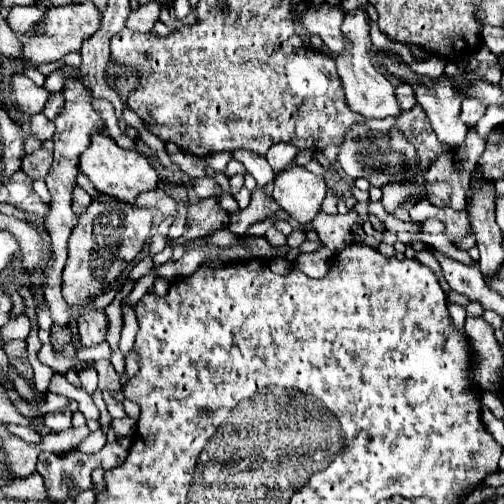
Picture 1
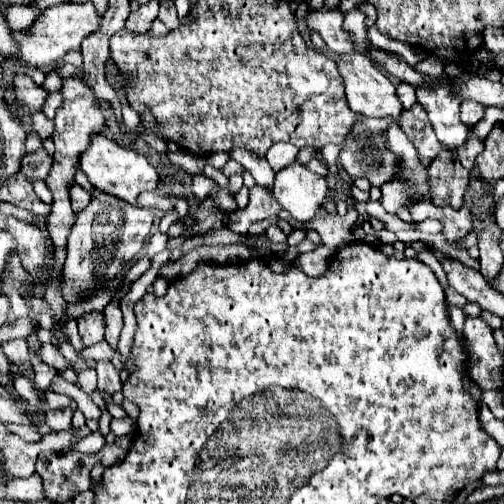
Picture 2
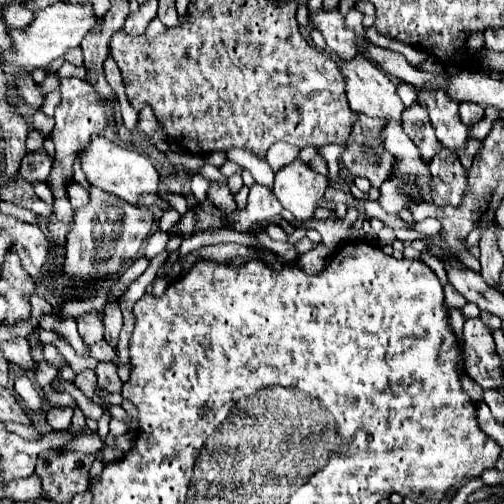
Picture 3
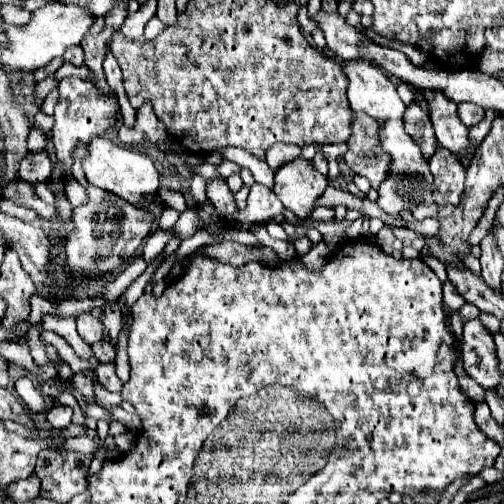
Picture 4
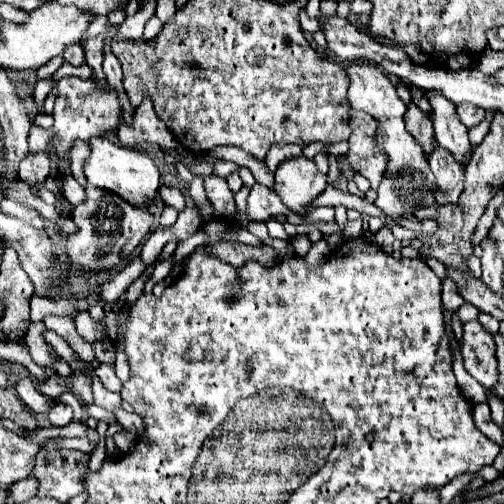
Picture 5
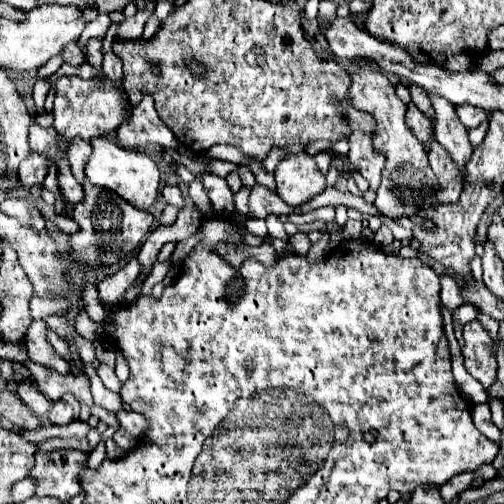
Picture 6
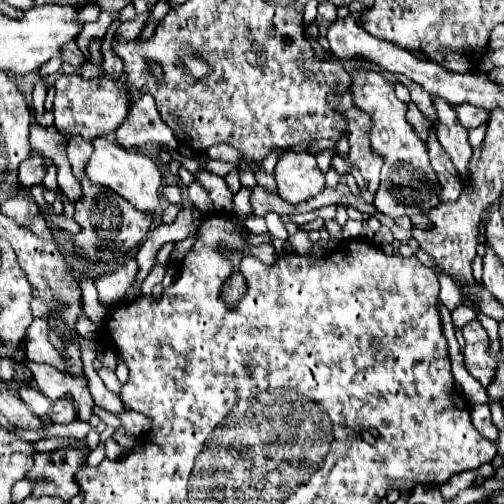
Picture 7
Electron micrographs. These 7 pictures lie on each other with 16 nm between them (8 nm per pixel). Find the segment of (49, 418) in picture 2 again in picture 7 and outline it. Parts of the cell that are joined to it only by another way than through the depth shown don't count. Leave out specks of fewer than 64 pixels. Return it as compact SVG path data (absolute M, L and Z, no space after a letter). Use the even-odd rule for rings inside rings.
M58 398L56 402L52 402L50 408L50 420L58 422L58 424L70 424L74 420L78 420L78 414L74 410L74 404L66 398Z

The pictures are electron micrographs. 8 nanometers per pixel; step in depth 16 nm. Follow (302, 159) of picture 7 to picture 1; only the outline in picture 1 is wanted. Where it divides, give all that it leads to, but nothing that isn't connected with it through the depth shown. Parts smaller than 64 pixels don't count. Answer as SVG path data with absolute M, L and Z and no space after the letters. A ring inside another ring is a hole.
M294 164L276 174L272 196L294 220L308 224L320 210L326 190L328 186L322 176Z

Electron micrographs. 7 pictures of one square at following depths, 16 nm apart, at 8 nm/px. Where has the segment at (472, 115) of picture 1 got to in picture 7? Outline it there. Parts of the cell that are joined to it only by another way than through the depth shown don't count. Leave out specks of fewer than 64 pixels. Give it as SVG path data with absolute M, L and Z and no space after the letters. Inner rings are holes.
M460 104L460 124L470 130L488 122L488 110L474 104Z

